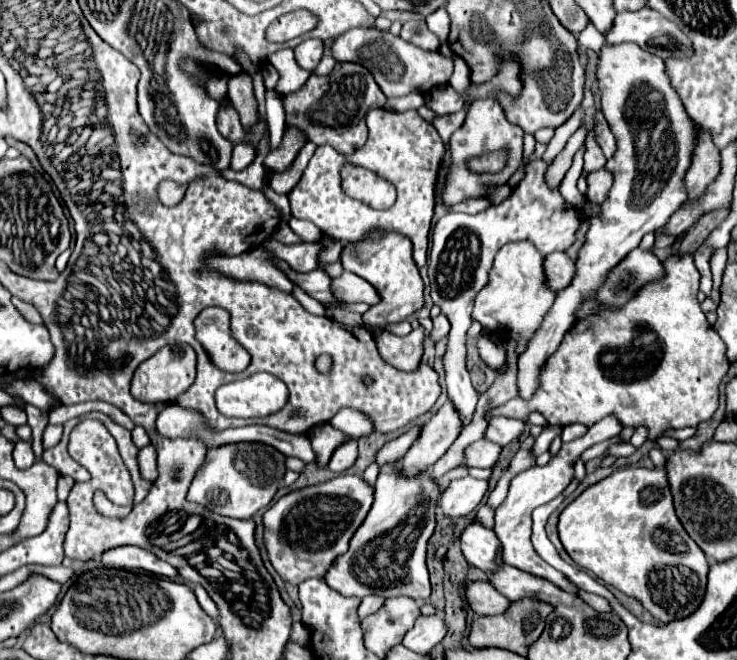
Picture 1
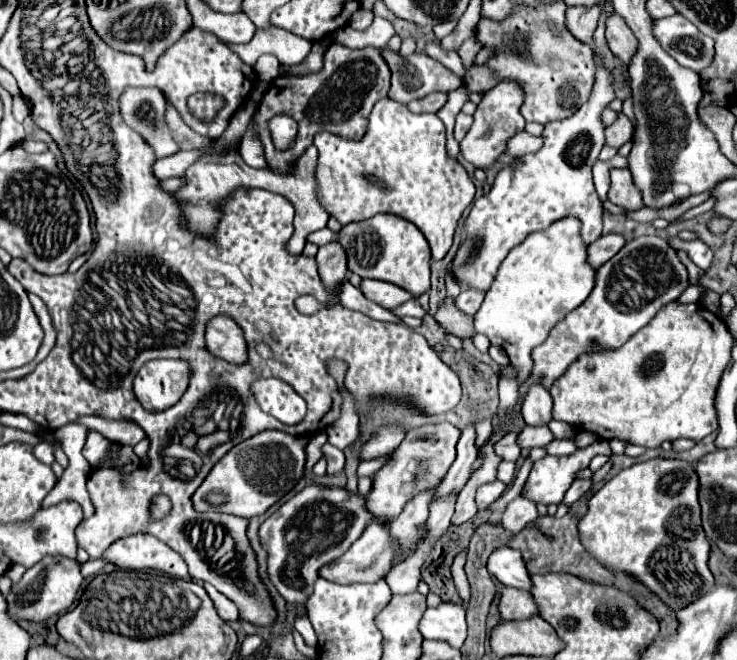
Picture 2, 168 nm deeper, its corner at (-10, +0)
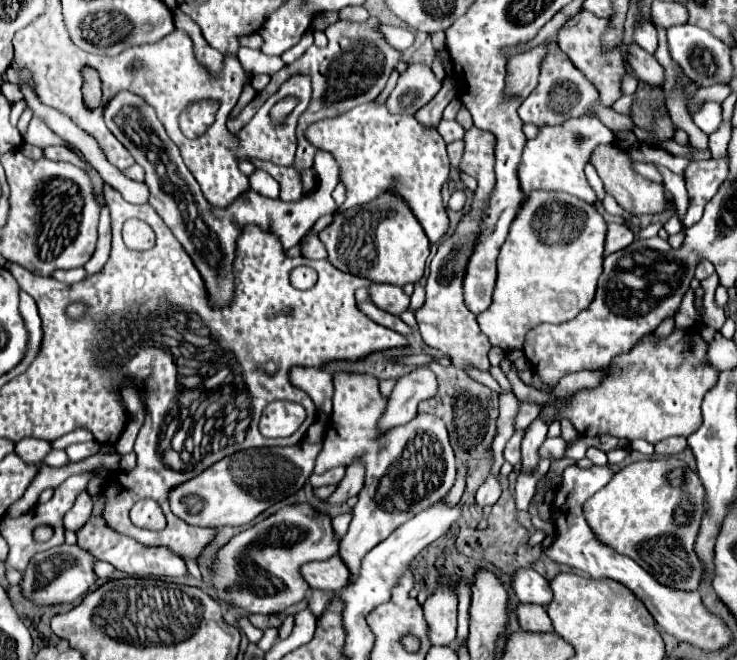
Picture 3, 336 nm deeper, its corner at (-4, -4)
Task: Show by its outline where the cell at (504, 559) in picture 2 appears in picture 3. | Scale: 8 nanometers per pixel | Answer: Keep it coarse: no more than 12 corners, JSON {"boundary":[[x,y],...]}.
{"boundary":[[529,567],[513,571],[521,603],[547,605],[549,581]]}

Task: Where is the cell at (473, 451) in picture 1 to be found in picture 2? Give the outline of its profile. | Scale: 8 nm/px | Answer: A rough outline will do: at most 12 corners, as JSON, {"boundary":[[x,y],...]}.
{"boundary":[[517,433],[505,435],[495,445],[505,461],[517,461],[521,447]]}

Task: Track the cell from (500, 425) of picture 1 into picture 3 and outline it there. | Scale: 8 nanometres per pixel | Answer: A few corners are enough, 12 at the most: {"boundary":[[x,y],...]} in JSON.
{"boundary":[[561,437],[545,439],[539,455],[561,459],[567,443]]}

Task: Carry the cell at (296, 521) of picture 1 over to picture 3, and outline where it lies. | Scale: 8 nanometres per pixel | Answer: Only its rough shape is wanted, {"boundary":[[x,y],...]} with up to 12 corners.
{"boundary":[[309,503],[235,535],[215,563],[221,599],[283,613],[309,585],[299,567],[337,553]]}

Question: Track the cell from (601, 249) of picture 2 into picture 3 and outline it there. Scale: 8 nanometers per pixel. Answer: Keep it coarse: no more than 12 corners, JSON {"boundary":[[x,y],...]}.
{"boundary":[[611,223],[605,237],[605,257],[633,243],[627,225]]}

